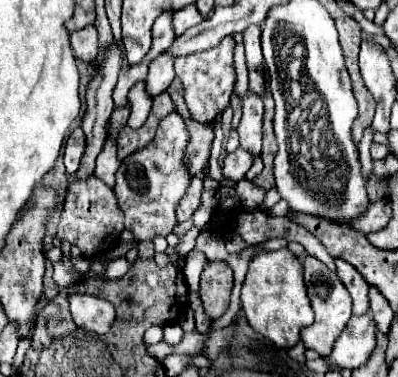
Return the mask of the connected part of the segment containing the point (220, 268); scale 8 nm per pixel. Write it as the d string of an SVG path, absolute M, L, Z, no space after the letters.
M208 261L200 277L200 297L204 309L216 319L220 317L230 303L234 277L232 269L224 261Z

